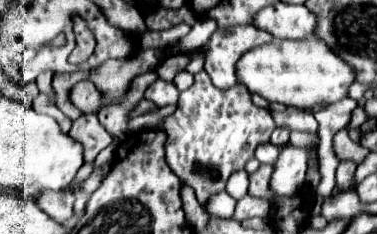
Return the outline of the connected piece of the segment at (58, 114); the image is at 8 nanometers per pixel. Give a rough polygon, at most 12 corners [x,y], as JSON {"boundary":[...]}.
{"boundary":[[46,93],[34,99],[34,109],[48,113],[68,131],[72,121]]}

